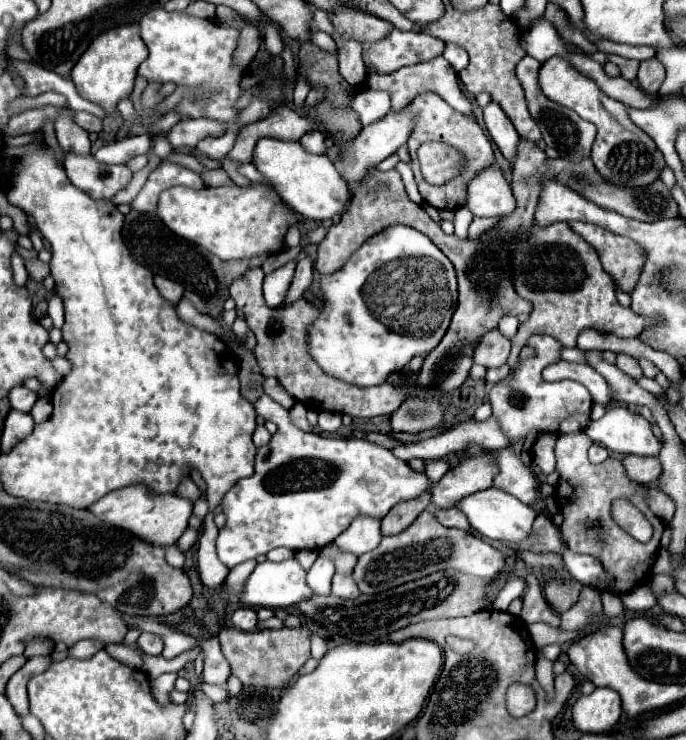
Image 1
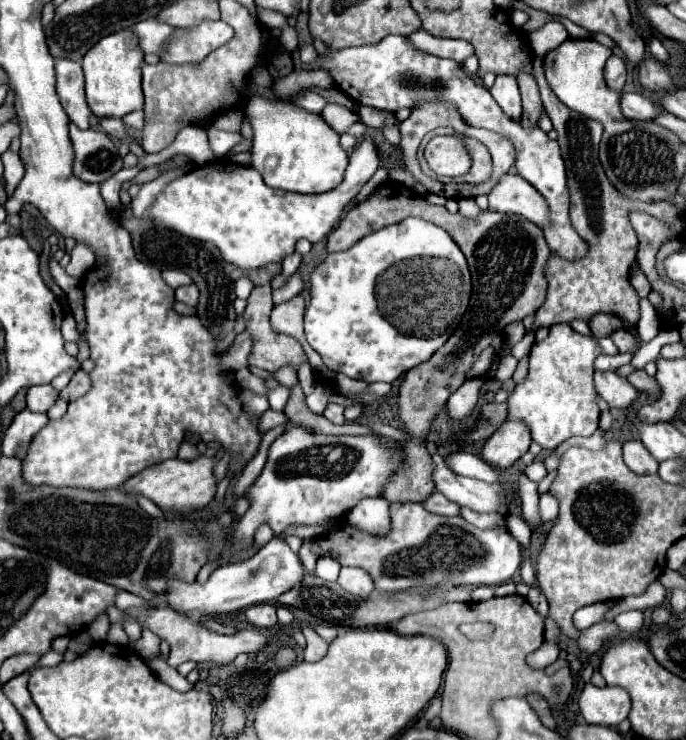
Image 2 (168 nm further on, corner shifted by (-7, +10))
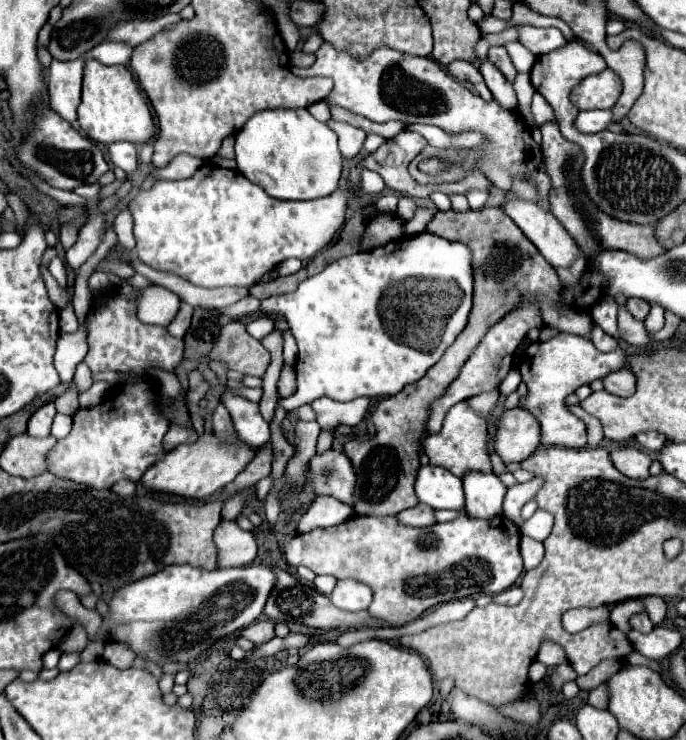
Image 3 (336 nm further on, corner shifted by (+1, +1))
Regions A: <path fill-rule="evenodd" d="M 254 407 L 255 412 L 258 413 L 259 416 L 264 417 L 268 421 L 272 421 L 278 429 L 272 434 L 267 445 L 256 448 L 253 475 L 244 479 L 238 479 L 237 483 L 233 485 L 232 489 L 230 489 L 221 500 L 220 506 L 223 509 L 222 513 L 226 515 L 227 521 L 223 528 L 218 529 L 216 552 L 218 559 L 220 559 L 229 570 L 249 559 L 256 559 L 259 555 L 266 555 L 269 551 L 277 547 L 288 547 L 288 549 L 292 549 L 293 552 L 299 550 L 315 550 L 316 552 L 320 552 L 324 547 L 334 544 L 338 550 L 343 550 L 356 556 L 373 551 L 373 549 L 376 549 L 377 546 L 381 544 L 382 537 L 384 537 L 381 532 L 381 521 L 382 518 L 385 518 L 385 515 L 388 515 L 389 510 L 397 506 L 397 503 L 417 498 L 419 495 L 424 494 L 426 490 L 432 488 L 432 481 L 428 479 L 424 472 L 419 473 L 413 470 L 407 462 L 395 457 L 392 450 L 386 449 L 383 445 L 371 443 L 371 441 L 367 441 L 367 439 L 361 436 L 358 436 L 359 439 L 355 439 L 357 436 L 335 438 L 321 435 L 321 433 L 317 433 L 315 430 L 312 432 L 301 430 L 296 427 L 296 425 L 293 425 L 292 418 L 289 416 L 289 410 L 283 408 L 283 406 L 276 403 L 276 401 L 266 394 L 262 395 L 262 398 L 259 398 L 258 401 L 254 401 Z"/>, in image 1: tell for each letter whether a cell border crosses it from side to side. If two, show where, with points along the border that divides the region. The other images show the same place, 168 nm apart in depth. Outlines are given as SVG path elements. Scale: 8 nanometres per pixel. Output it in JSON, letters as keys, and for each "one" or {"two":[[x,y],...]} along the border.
{"A":{"two":[[381,518],[372,517],[369,514],[360,514],[334,539],[334,543]]}}

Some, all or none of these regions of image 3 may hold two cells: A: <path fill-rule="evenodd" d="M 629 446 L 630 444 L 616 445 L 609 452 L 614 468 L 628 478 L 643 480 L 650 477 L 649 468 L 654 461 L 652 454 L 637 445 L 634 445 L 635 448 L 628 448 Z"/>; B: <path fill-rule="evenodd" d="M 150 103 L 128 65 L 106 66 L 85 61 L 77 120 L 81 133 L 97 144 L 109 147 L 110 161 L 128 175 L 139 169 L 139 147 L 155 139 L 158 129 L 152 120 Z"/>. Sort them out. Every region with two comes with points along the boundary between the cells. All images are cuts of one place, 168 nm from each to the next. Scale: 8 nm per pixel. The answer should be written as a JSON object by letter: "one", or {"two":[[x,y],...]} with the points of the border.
{"A":"one","B":{"two":[[108,146],[116,141],[123,140],[131,142],[138,147]]}}

